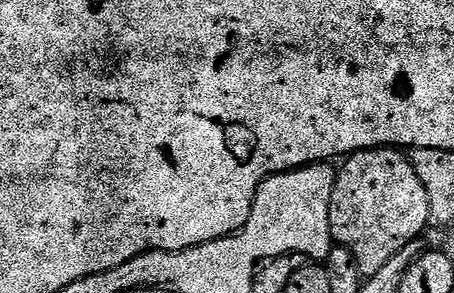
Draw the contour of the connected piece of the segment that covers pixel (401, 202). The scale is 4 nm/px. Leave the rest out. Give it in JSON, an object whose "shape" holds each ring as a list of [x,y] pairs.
{"shape":[[[372,147],[369,151],[355,151],[347,156],[339,164],[330,197],[330,225],[333,240],[354,253],[356,267],[364,277],[378,273],[378,269],[382,269],[382,265],[386,265],[394,253],[401,251],[407,243],[421,238],[425,234],[423,231],[430,227],[428,194],[418,173],[414,173],[411,158],[394,147]]]}

